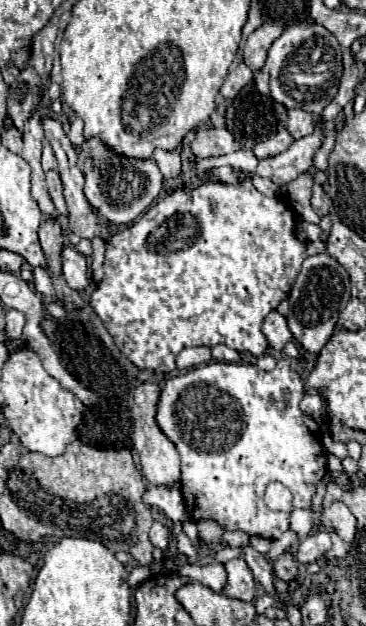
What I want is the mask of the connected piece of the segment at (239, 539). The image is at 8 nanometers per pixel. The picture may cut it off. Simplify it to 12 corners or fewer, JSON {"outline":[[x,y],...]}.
{"outline":[[244,531],[224,533],[224,541],[244,547],[250,535]]}

